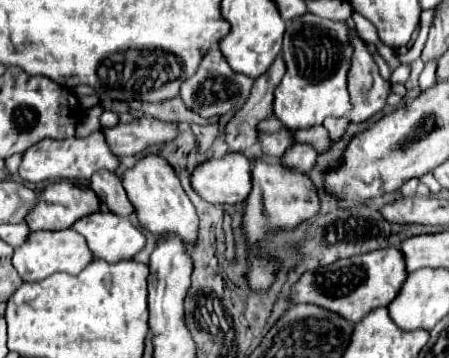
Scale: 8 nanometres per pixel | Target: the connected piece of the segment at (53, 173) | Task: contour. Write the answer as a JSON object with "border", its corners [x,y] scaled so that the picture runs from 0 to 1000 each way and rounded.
{"border":[[[209,369],[192,385],[143,385],[143,391],[94,391],[62,413],[49,430],[45,497],[62,508],[125,508],[125,503],[160,503],[178,514],[196,514],[200,492],[218,475],[258,475],[267,458],[263,436],[254,436],[227,385],[223,369]]]}

